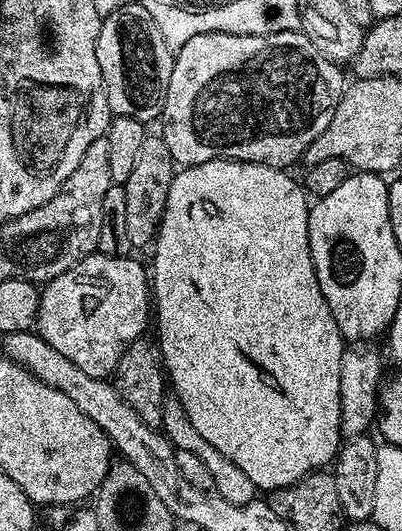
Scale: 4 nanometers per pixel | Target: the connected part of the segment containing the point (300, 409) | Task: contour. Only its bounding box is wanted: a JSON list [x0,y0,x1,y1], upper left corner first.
[151,160,347,494]

